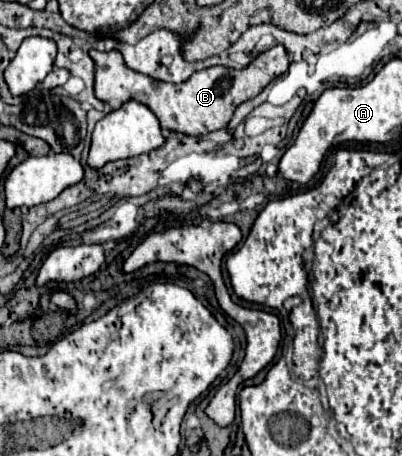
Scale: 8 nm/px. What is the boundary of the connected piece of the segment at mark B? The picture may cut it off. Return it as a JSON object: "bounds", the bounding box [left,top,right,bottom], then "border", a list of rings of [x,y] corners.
{"bounds":[89,45,289,137],"border":[[[275,45],[261,53],[251,65],[245,69],[229,69],[229,67],[207,67],[201,71],[195,71],[187,81],[183,83],[163,83],[157,79],[151,79],[143,73],[137,73],[129,69],[121,57],[119,51],[89,51],[93,63],[95,63],[95,95],[97,99],[109,103],[113,109],[119,109],[125,101],[139,101],[147,105],[157,119],[161,121],[163,129],[201,137],[211,131],[227,127],[231,121],[235,109],[247,101],[259,95],[275,77],[283,75],[289,69],[287,51],[283,45]]]}

